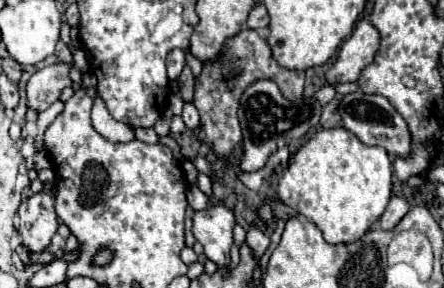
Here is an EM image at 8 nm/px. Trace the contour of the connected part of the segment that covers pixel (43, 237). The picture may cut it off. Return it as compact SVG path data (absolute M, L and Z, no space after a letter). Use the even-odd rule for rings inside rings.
M43 191L31 195L27 201L21 203L19 219L21 219L19 231L23 245L33 253L45 251L59 225L53 195Z

